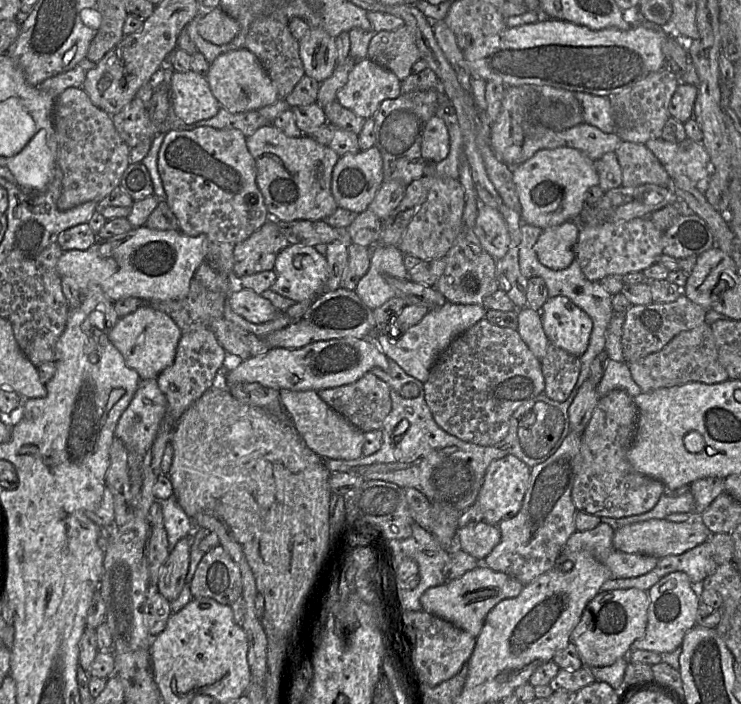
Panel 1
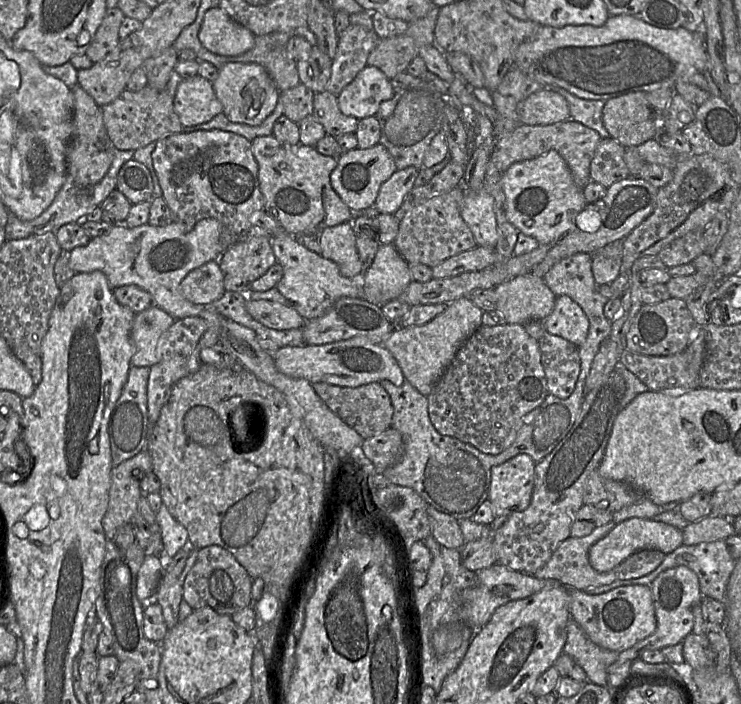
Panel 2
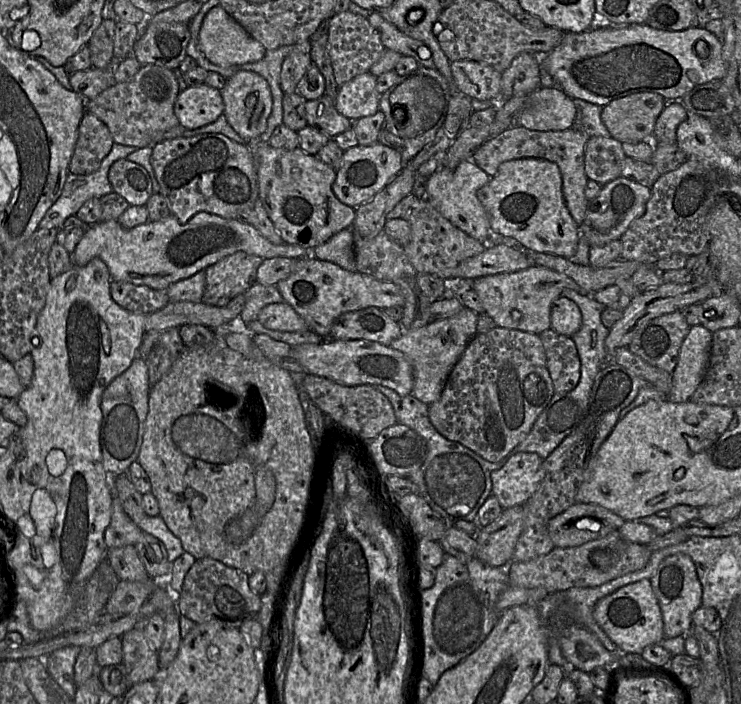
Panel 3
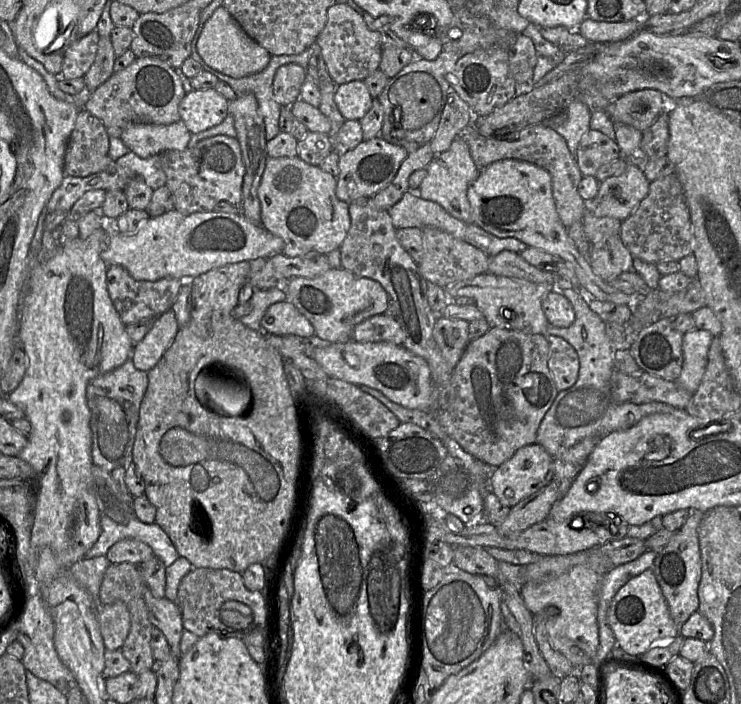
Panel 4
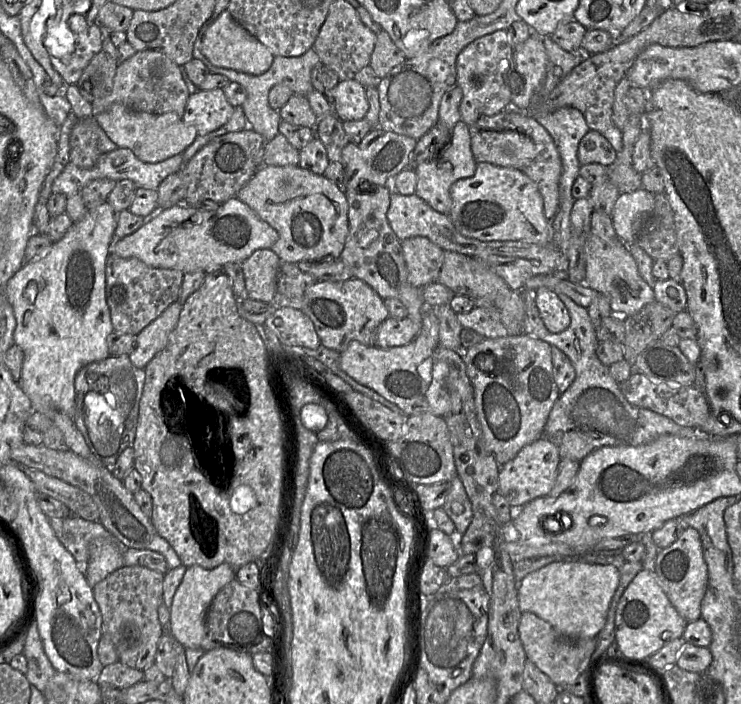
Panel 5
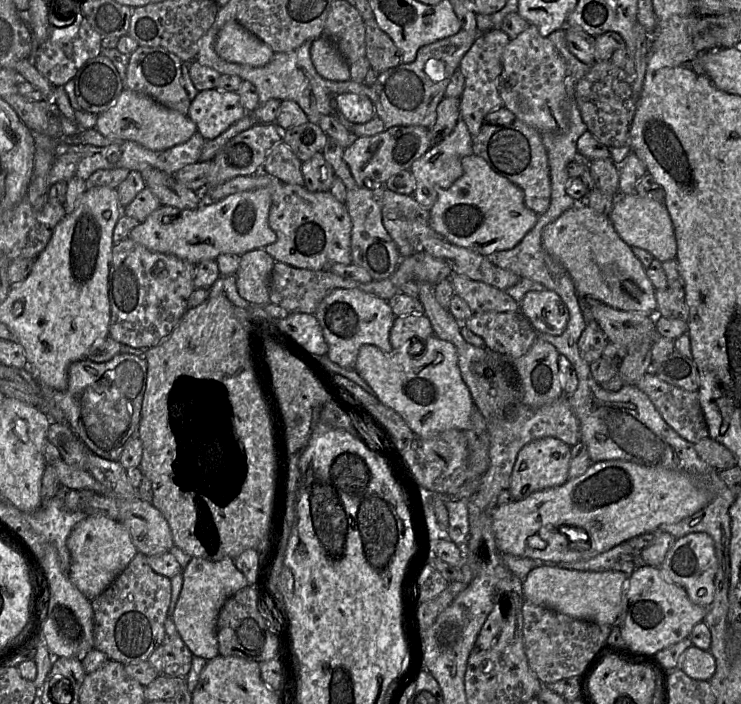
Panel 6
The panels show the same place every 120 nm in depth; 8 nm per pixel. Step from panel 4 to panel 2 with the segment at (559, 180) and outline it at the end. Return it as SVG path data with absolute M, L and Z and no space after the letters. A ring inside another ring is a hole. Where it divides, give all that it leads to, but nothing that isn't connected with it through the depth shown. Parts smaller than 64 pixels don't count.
M573 119L548 125L520 125L497 139L489 160L500 172L504 172L515 162L533 159L555 150L567 163L574 182L584 188L591 180L590 164L601 139L597 131Z

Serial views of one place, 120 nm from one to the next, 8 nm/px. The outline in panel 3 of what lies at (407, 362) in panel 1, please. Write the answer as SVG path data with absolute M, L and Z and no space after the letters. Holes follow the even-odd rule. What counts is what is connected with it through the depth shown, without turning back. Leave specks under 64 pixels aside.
M464 307L453 317L435 320L403 332L390 344L391 348L402 352L412 364L414 386L411 394L414 397L427 405L440 398L454 365L477 334L477 319L475 311Z

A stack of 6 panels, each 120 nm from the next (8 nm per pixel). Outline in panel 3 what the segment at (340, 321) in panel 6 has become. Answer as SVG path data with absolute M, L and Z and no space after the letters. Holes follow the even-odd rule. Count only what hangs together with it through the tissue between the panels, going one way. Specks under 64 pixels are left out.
M315 257L297 259L295 270L276 286L285 302L323 339L329 339L332 325L346 312L371 306L385 309L404 303L403 293L397 284L358 271L348 271L333 262Z

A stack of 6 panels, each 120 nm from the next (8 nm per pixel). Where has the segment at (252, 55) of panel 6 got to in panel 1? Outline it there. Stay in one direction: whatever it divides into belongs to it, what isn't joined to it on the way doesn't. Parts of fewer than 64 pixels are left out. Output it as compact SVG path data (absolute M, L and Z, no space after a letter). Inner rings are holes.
M220 8L206 9L198 24L198 33L214 45L229 43L238 33L239 24Z

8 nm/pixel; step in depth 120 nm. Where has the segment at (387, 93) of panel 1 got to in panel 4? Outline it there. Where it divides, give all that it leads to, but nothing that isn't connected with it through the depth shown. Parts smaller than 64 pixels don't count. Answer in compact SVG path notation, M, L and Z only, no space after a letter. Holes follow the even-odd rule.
M363 80L336 86L334 101L345 120L361 120L371 109L373 97Z

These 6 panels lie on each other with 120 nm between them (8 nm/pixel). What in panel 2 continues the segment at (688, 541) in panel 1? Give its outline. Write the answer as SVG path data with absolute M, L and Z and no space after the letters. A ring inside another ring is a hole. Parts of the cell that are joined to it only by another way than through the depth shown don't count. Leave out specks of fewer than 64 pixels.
M630 518L616 524L604 538L592 545L588 552L588 560L597 572L604 573L637 551L653 549L669 554L682 545L682 530L653 519Z

